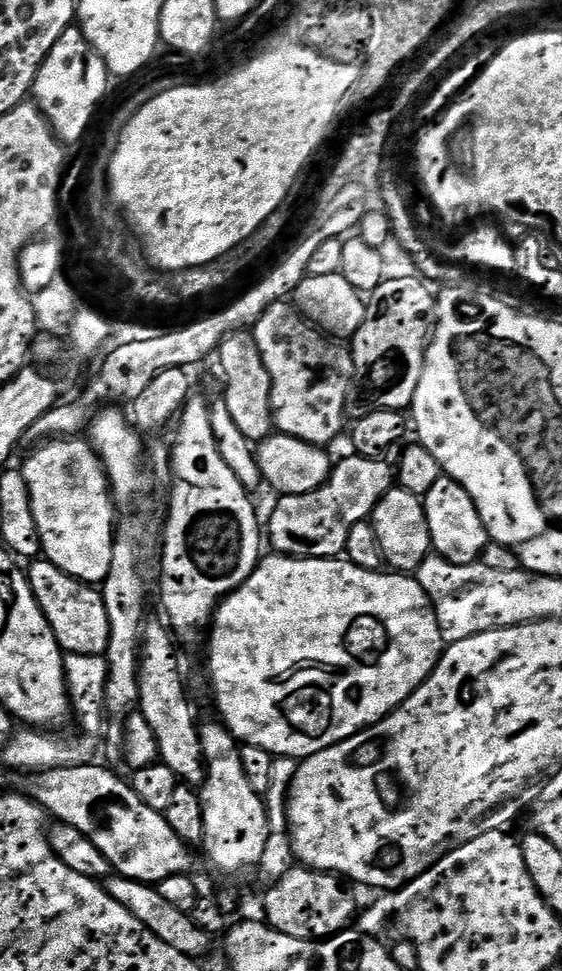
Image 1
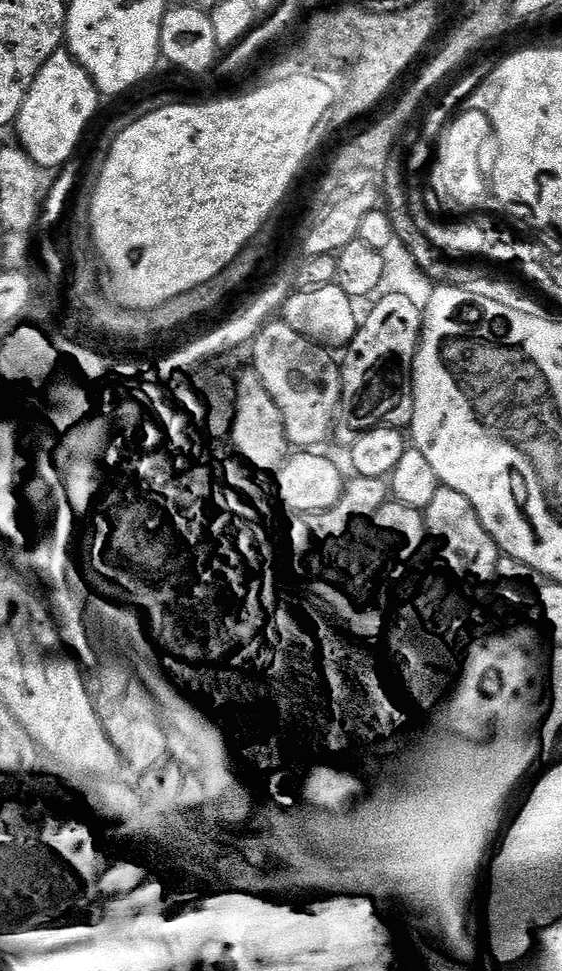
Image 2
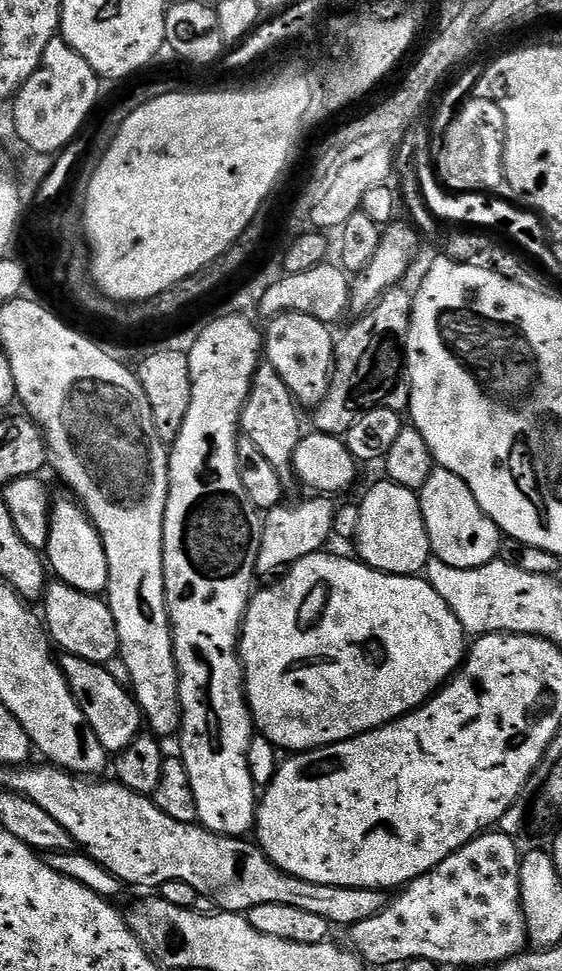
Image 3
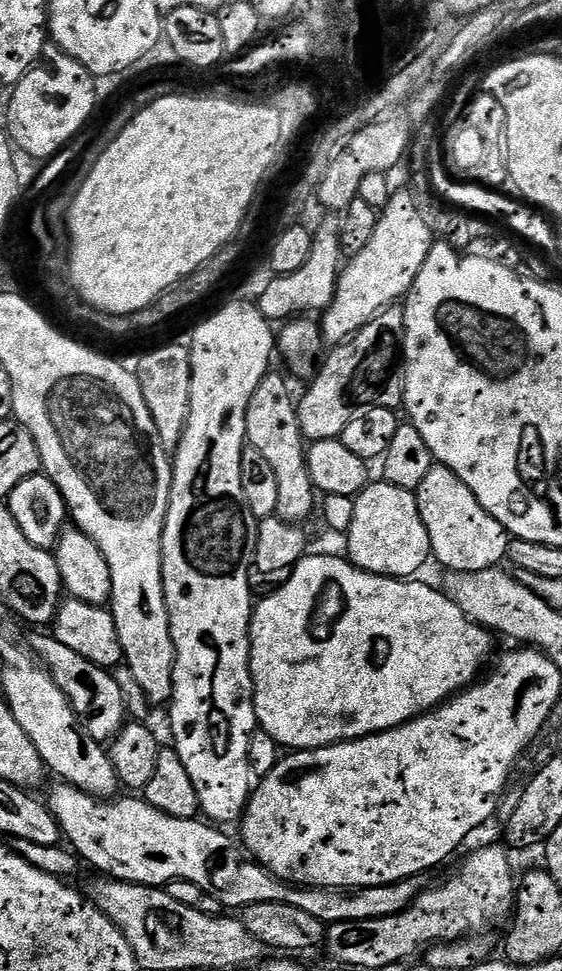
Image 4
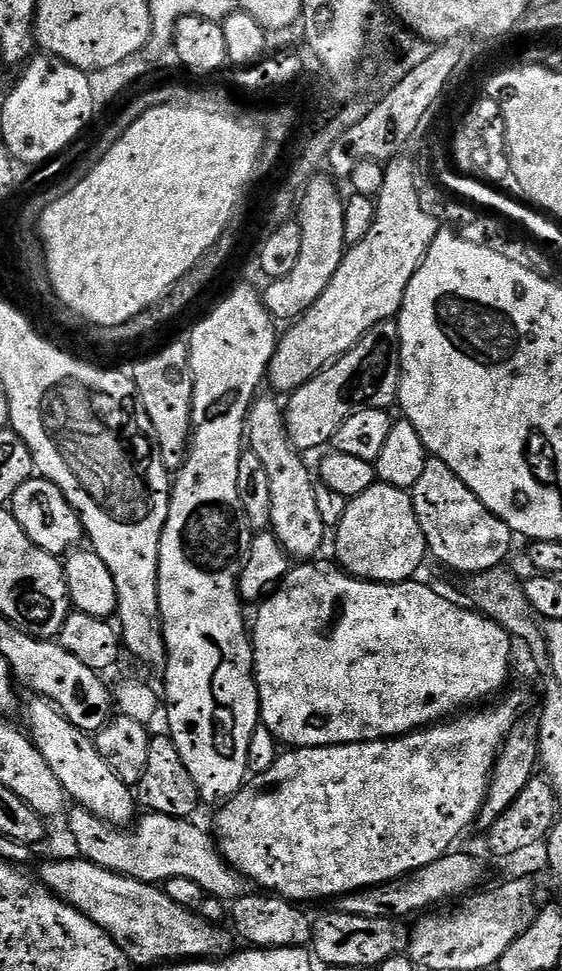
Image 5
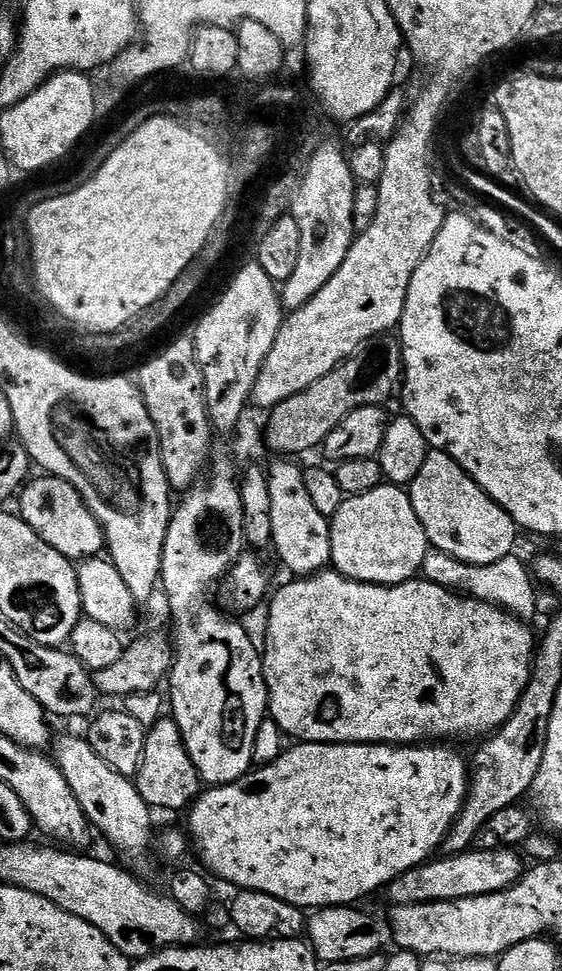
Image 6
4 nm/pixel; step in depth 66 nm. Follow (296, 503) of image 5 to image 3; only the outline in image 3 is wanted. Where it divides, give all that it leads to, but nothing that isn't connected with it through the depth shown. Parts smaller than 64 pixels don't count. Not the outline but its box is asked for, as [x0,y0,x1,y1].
[240,363,302,486]

